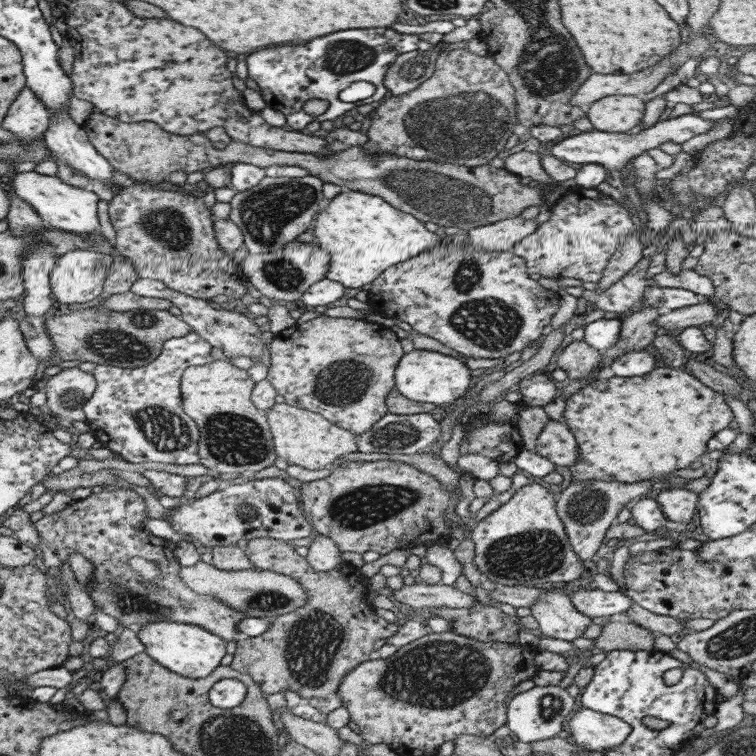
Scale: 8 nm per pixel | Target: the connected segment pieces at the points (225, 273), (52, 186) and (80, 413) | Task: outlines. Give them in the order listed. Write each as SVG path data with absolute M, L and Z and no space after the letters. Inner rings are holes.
M138 181L130 187L122 187L113 196L108 204L108 215L116 232L114 250L130 260L139 278L164 282L176 292L207 301L212 298L240 299L248 293L244 285L246 278L234 263L233 254L227 253L216 240L210 210L200 197L176 189L162 189L148 181Z
M36 171L16 173L12 177L11 188L14 193L10 195L19 196L24 202L27 202L49 227L72 232L72 234L100 235L97 209L99 198L90 188L78 188L62 182L57 175L42 175Z
M66 368L45 381L43 392L48 408L54 415L64 419L85 422L83 406L96 390L96 379L92 373L77 368Z

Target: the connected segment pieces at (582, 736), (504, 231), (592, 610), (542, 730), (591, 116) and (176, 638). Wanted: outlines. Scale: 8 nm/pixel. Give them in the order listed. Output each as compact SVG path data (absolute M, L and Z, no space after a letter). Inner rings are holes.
M582 707L570 718L570 738L585 750L604 752L620 746L631 733L631 726L612 715Z
M520 216L471 229L465 244L474 251L512 251L513 246L539 228L537 219L524 220Z
M569 589L568 596L575 610L590 618L611 616L612 614L618 614L618 612L625 612L634 603L627 593L622 594L619 591L604 592L604 590L599 589L579 589L575 592Z
M535 685L532 689L519 693L510 700L506 724L522 742L546 740L546 738L557 736L556 734L562 730L562 722L570 716L570 712L574 712L574 702L575 698L572 698L560 685Z
M606 96L591 104L587 118L597 131L625 133L638 126L645 114L645 102L639 96Z
M167 620L150 622L146 626L134 628L138 639L145 646L144 653L150 655L158 664L168 670L191 679L203 679L220 666L220 660L226 656L226 641L220 636L194 626L178 624Z

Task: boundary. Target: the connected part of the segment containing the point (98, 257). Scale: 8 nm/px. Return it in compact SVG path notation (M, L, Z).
M72 250L57 257L55 267L50 271L50 288L53 300L60 304L82 304L90 302L104 292L103 284L108 276L110 268L116 255L104 254L94 250Z

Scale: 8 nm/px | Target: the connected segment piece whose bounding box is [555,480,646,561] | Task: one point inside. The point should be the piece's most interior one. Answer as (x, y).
(587, 509)

